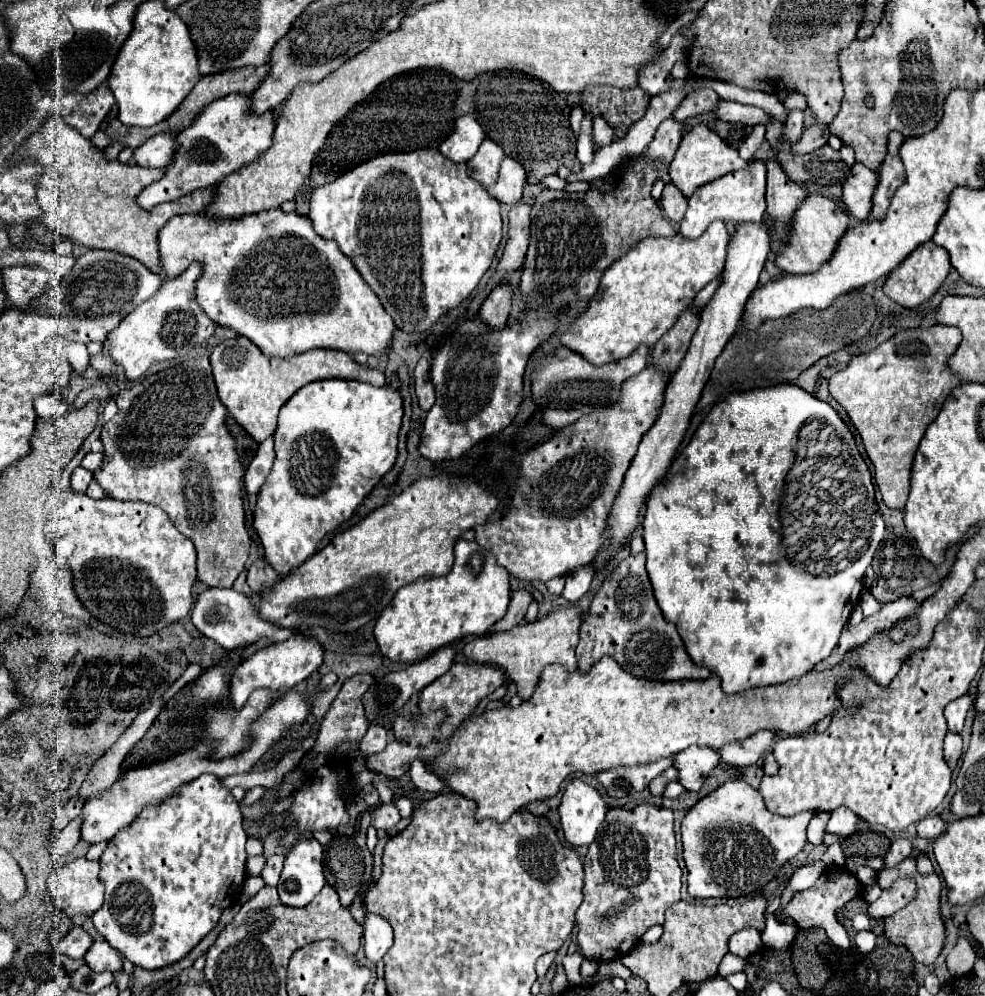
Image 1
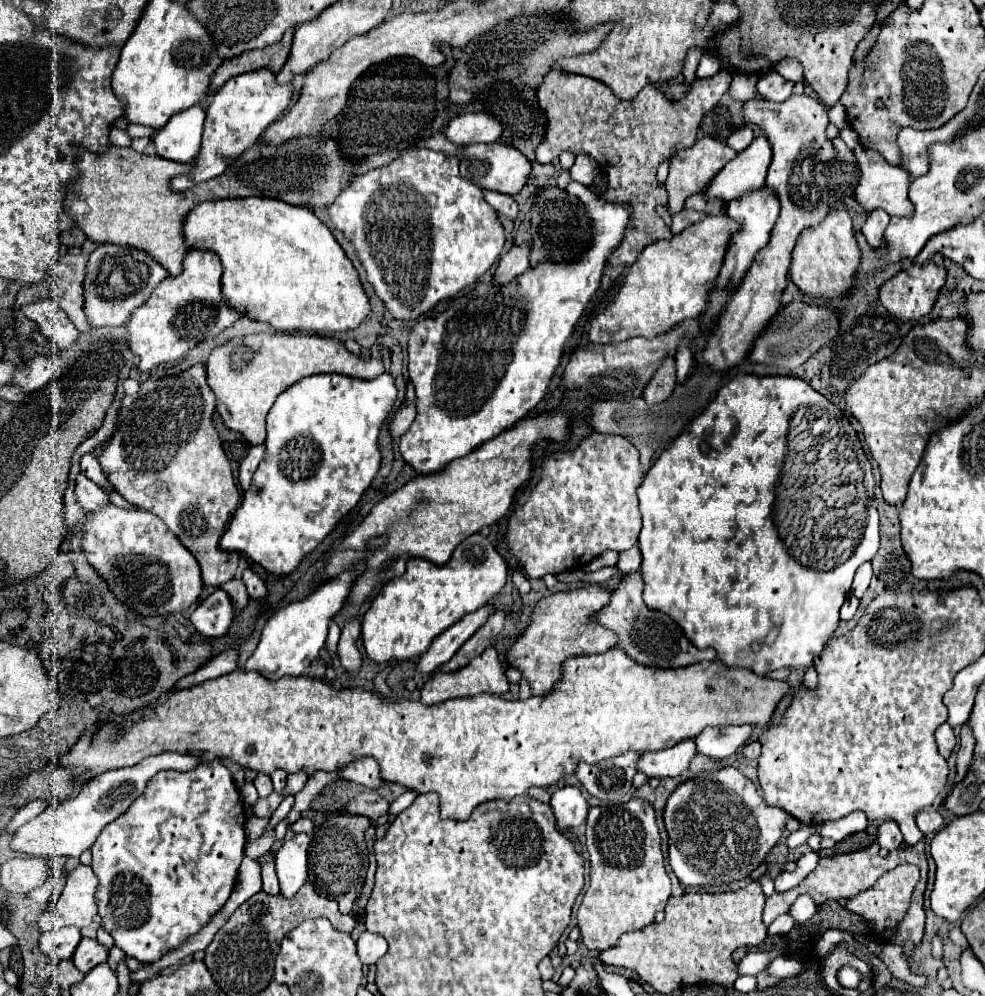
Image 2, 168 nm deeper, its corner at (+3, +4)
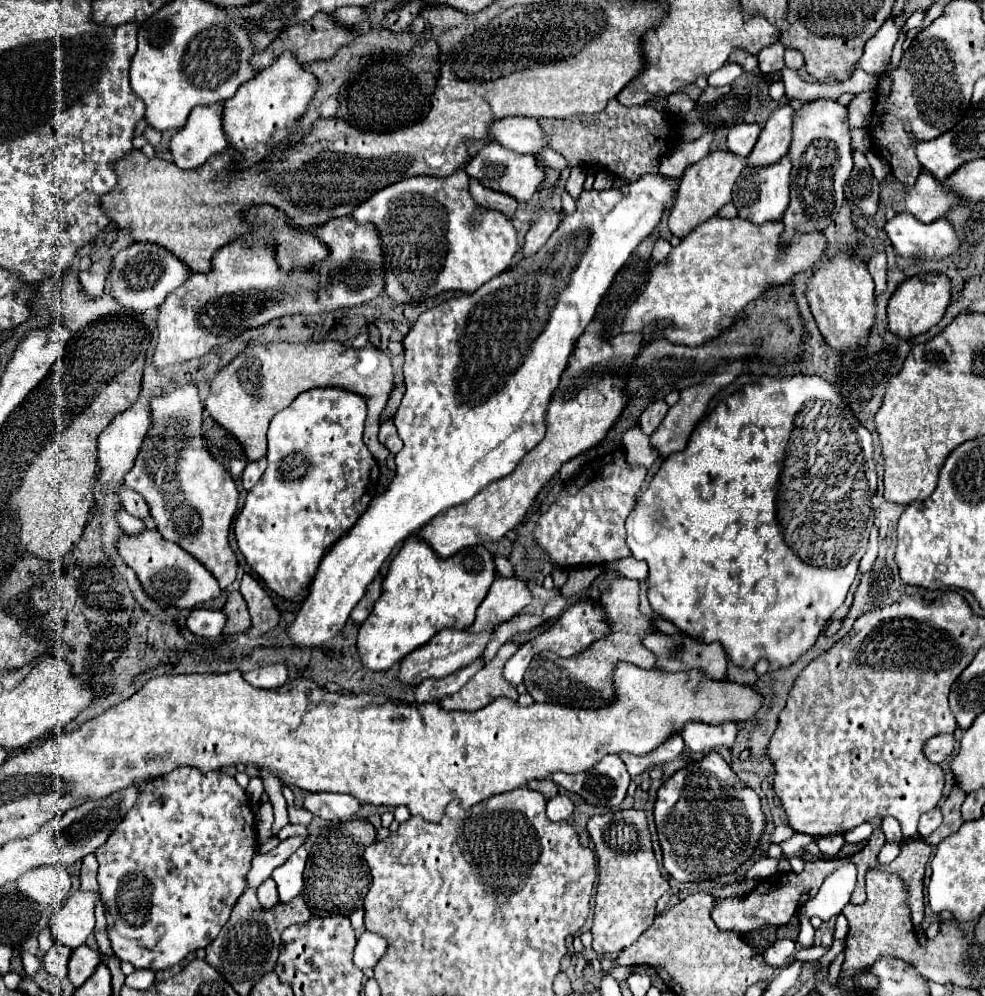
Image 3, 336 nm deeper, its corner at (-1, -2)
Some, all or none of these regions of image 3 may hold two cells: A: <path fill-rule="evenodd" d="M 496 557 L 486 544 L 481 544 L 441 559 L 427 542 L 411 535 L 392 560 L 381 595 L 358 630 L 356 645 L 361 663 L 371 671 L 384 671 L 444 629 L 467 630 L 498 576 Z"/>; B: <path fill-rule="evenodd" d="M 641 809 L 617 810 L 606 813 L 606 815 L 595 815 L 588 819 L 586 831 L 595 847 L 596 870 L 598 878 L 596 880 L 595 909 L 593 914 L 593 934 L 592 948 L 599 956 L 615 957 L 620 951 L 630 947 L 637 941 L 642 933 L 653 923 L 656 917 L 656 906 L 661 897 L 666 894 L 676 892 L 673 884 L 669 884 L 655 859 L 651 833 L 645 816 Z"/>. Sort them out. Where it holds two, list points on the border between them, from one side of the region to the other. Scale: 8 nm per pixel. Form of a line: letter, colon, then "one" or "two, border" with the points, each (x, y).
A: one
B: one

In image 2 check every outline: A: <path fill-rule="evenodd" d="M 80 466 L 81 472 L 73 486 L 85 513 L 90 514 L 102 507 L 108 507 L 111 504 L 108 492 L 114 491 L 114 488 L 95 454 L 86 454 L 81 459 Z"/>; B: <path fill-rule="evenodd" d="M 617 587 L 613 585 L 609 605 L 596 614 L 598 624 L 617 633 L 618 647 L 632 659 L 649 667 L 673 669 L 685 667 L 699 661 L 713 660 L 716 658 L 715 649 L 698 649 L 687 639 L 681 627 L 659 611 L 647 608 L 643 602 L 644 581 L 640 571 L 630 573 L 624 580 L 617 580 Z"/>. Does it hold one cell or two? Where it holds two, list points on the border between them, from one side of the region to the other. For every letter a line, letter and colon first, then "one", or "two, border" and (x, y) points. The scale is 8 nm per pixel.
A: two, border (81, 472), (94, 482), (107, 492)
B: one

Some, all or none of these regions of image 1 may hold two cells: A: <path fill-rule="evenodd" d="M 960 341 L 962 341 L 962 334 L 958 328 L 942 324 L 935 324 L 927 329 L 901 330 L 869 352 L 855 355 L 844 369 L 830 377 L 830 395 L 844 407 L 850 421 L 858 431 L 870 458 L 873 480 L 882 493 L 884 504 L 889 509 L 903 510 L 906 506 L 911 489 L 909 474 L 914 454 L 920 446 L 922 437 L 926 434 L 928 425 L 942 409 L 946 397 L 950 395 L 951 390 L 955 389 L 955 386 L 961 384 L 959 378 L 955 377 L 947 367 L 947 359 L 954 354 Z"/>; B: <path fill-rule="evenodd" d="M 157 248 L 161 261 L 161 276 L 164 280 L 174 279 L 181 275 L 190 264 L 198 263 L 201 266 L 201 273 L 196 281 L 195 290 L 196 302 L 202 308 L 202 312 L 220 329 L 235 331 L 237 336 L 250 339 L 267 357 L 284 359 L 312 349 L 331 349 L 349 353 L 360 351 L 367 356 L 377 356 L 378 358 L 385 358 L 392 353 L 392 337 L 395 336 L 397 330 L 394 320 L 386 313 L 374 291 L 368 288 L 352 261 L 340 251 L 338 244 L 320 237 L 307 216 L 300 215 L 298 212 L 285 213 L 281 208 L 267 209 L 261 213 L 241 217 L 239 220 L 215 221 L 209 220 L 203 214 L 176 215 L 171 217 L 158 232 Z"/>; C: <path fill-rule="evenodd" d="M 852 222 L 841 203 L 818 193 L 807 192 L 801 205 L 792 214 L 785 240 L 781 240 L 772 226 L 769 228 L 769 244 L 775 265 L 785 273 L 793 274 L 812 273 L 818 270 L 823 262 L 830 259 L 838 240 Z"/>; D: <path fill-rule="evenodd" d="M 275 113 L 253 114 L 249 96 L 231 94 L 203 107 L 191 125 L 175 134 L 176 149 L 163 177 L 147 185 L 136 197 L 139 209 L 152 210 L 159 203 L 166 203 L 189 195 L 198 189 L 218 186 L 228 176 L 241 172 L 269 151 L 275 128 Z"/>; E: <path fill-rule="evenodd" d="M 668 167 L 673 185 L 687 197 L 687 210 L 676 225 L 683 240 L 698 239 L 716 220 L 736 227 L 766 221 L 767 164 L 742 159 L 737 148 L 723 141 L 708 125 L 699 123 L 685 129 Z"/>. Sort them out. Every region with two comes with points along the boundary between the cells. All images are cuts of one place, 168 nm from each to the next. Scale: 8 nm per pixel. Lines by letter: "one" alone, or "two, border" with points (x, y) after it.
A: one
B: one
C: one
D: one
E: two, border (752, 161), (745, 168), (727, 172), (698, 186), (687, 197)

